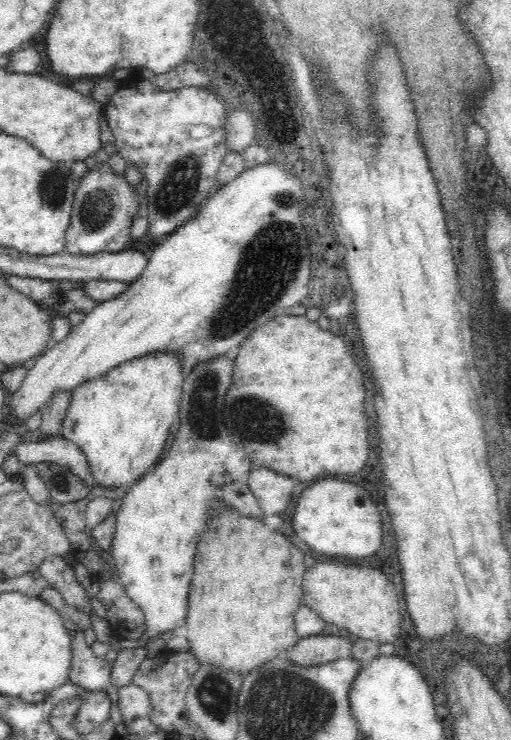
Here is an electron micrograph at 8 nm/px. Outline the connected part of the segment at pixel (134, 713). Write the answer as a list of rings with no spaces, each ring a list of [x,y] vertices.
[[[132,682],[117,687],[118,707],[124,721],[133,721],[148,717],[151,703],[149,694],[140,685]]]

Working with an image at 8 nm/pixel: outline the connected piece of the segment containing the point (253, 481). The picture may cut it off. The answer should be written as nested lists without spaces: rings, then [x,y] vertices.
[[[254,465],[246,480],[264,516],[283,513],[294,492],[294,479],[278,474],[271,468]]]

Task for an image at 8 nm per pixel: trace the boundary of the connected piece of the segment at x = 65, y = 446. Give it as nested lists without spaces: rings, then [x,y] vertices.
[[[63,436],[40,438],[36,442],[16,445],[9,453],[14,453],[20,464],[54,463],[68,467],[68,470],[83,480],[89,487],[95,486],[94,475],[80,447]]]

